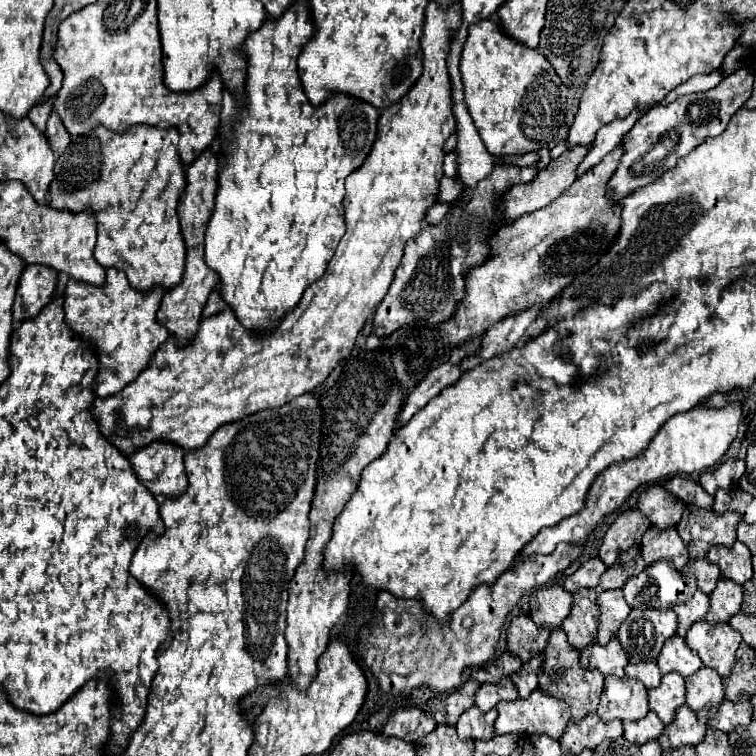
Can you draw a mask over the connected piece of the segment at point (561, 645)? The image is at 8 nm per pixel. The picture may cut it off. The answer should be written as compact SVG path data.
M561 628L551 630L551 638L543 650L543 666L539 676L539 688L551 696L559 696L571 708L573 722L579 722L585 714L595 712L599 706L599 696L603 690L603 676L597 670L585 670L579 664L579 652L567 642L567 636Z

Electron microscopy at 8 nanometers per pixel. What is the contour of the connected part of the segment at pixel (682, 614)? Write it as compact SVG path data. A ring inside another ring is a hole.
M697 590L689 602L677 604L677 606L673 606L673 610L675 610L675 614L679 616L677 634L679 634L679 636L685 636L687 630L689 630L695 622L699 622L699 620L705 618L705 614L707 614L707 610L709 610L709 596L703 594L701 590Z

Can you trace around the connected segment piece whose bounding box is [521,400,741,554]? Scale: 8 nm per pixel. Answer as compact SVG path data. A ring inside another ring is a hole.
M739 400L729 402L725 408L695 406L689 412L671 416L669 422L665 422L659 428L659 432L653 436L651 444L637 458L613 464L605 470L605 474L597 474L597 478L593 480L593 484L587 492L587 500L585 500L583 510L579 510L573 516L563 518L563 522L553 526L553 528L541 530L523 548L521 554L549 554L549 552L555 550L555 546L559 542L569 542L569 544L579 542L579 544L583 544L583 542L587 542L587 538L593 532L593 528L597 526L597 522L605 514L619 508L629 498L629 494L637 486L641 486L643 482L657 484L659 480L665 480L669 476L691 474L691 472L701 472L705 468L711 468L727 452L727 448L735 440L739 422L741 422L741 402Z

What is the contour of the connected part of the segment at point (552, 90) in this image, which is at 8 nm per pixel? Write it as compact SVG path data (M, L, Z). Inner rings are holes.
M481 20L469 26L469 36L461 54L461 78L465 86L465 104L475 128L491 156L521 156L549 146L565 122L567 86L561 84L553 66L539 50L529 50L505 36L495 20Z

